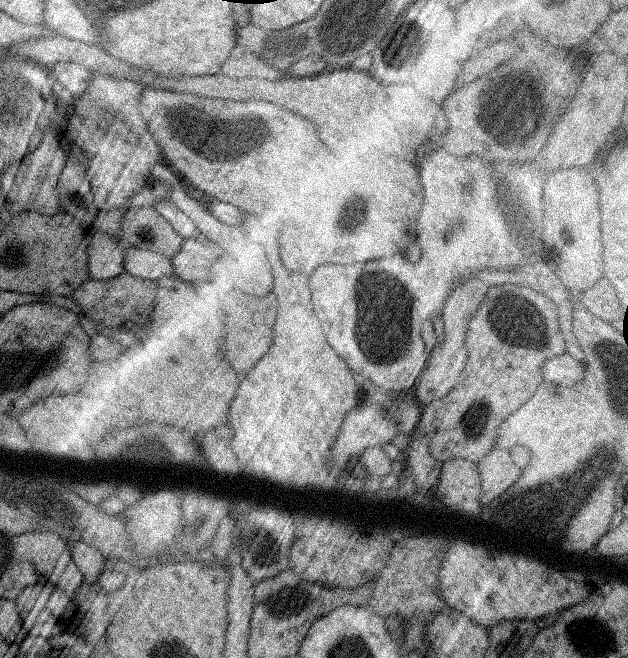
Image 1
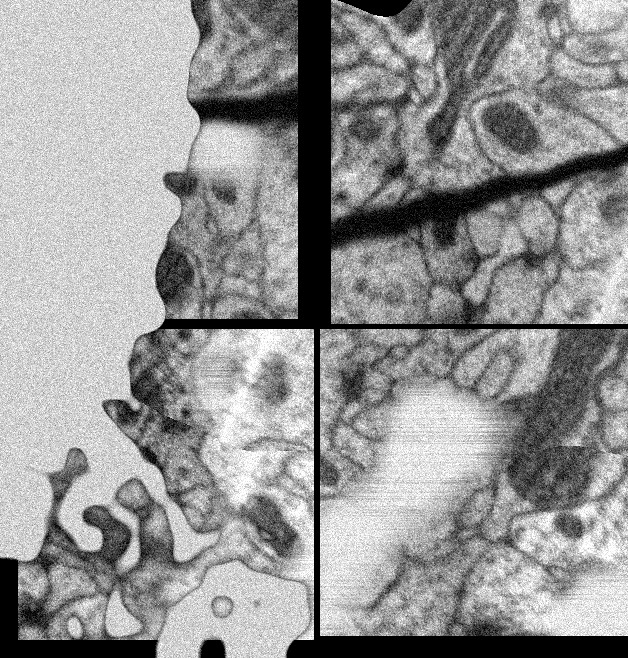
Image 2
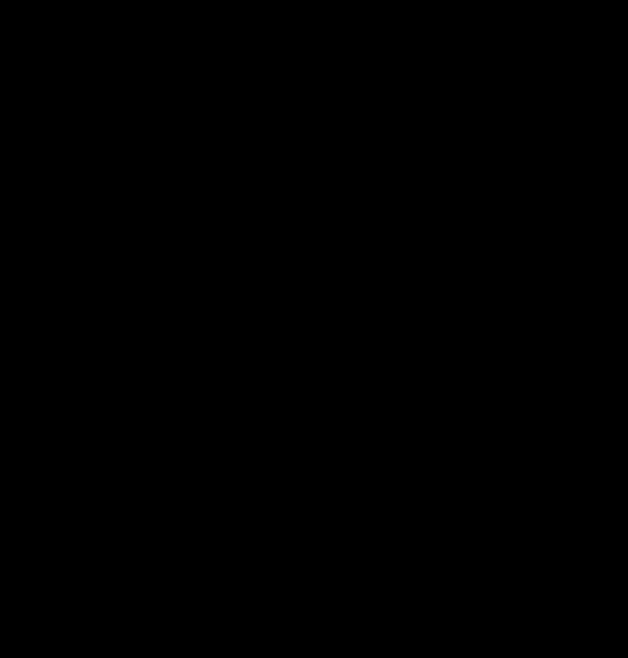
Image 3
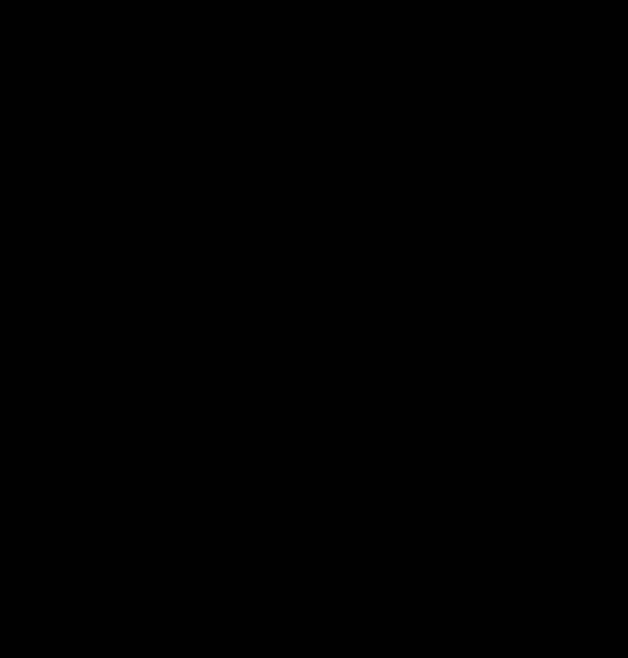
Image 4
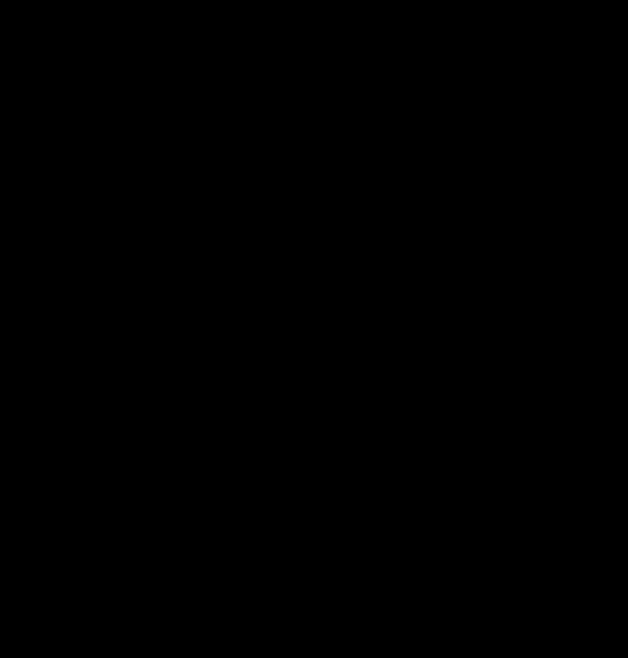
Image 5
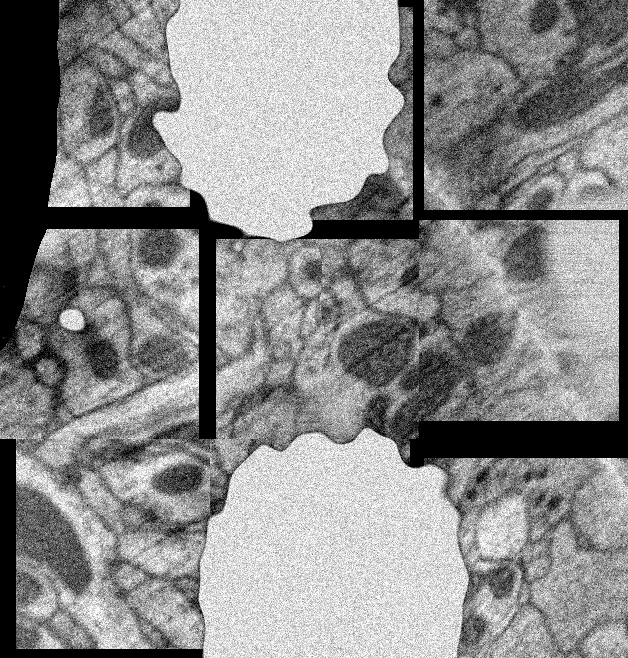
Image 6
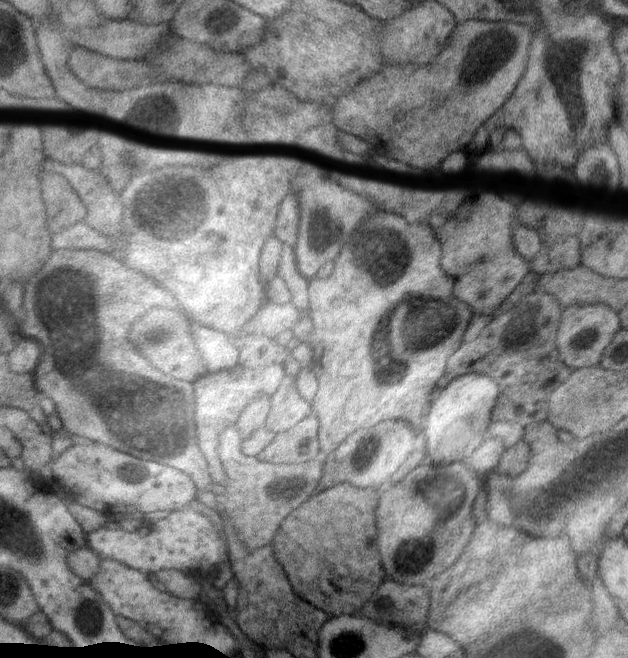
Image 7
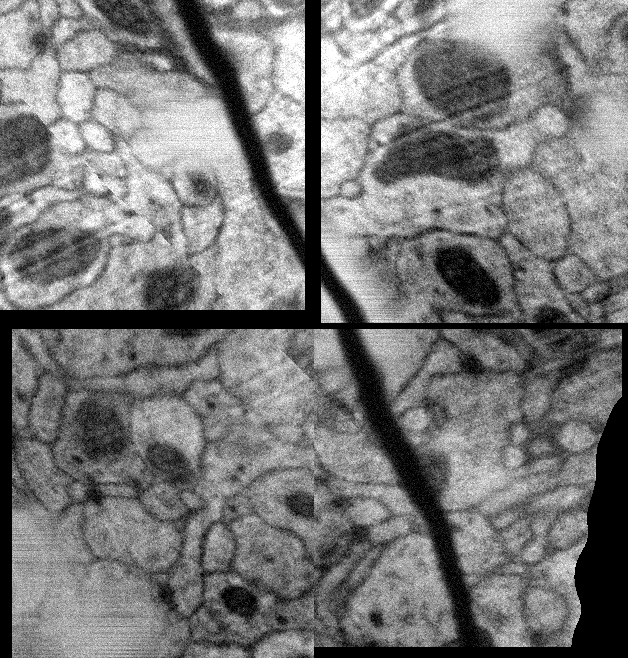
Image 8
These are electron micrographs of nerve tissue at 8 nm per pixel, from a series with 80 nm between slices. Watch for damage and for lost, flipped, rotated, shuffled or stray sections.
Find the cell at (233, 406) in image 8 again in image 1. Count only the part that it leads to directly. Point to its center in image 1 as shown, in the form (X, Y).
(218, 449)

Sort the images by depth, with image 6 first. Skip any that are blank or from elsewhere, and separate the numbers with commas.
6, 7, 2, 1, 8

